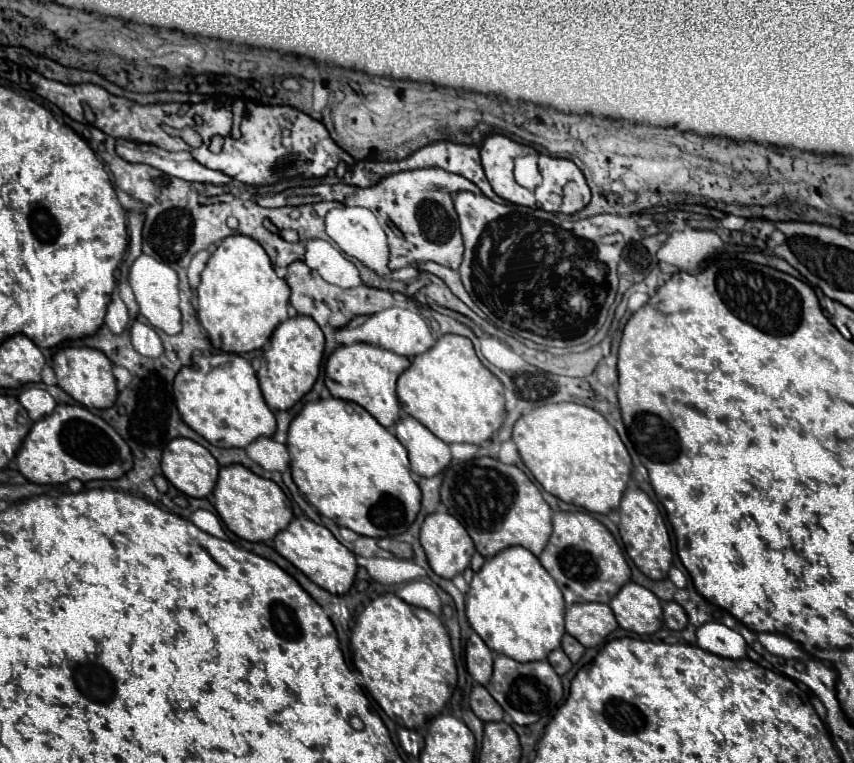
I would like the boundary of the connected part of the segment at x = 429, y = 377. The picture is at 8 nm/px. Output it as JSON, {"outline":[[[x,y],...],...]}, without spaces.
{"outline":[[[459,334],[441,336],[433,348],[429,348],[425,354],[419,354],[417,358],[413,358],[411,366],[397,380],[397,396],[399,396],[399,404],[401,404],[403,412],[417,418],[437,438],[441,438],[447,444],[453,444],[453,442],[483,444],[485,440],[493,438],[493,434],[503,424],[503,416],[505,416],[503,384],[491,370],[487,370],[481,364],[471,340],[465,336],[459,336]]]}

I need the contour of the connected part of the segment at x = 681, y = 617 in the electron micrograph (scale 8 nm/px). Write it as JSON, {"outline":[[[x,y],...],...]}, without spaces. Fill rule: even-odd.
{"outline":[[[665,602],[663,614],[665,614],[665,622],[671,630],[683,630],[687,626],[687,614],[677,602]]]}

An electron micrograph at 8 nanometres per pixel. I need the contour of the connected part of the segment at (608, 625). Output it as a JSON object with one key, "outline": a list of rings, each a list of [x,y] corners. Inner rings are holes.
{"outline":[[[601,602],[573,604],[565,612],[565,630],[585,648],[599,646],[617,628],[613,610]]]}

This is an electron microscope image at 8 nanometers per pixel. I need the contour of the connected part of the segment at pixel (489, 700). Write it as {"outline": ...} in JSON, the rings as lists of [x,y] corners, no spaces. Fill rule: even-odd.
{"outline":[[[477,684],[471,690],[471,710],[483,720],[483,722],[497,722],[503,720],[503,710],[497,706],[497,700],[487,692],[485,686]]]}

